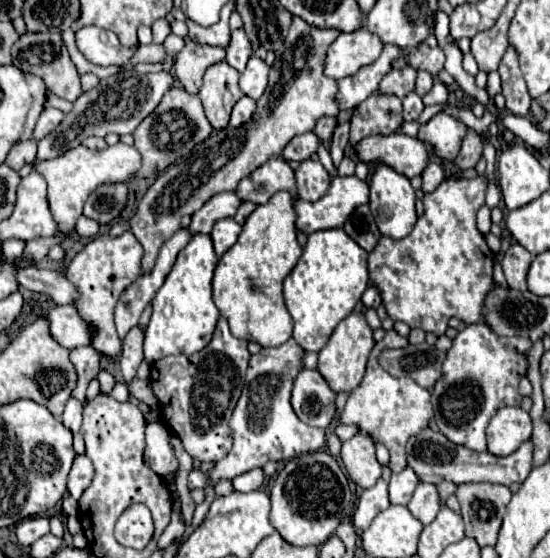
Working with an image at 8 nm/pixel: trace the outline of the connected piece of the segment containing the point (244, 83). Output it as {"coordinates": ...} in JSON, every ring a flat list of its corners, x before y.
{"coordinates":[[257,56,249,58,247,68,239,80,239,86,245,92,245,96,257,100,263,94,263,90,267,88,267,72,269,72,269,66,265,64,265,60]]}

